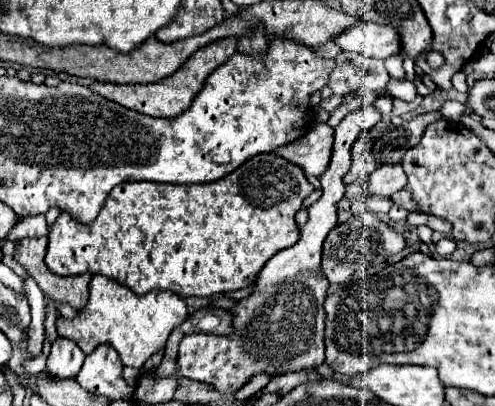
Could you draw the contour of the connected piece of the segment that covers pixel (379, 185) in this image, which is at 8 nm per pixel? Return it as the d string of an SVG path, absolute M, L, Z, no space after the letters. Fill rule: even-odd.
M400 163L394 165L382 165L378 171L374 171L368 179L368 189L372 195L390 197L396 191L400 191L406 185L406 173L402 171Z

